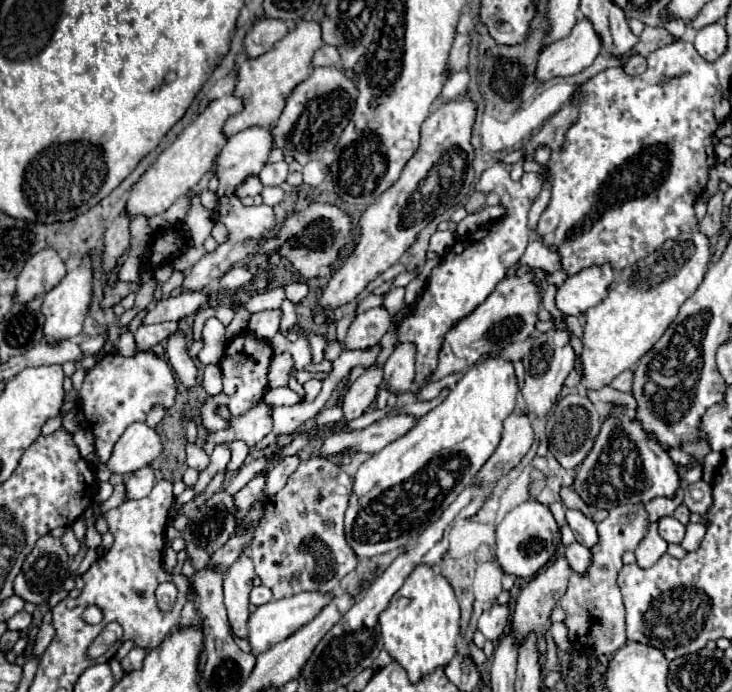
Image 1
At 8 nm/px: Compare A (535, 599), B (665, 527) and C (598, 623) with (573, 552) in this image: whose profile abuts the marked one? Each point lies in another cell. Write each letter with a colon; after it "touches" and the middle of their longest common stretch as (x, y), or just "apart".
A: touches (568, 564)
B: apart
C: touches (589, 567)

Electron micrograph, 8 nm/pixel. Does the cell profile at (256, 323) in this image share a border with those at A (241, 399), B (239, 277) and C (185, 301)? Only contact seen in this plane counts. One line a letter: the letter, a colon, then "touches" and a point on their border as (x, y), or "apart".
A: touches (257, 337)
B: apart
C: apart

